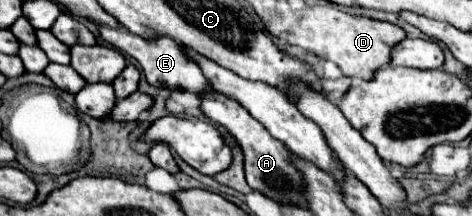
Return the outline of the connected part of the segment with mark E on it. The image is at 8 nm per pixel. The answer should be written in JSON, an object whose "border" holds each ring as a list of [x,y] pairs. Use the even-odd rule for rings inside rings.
{"border":[[[97,25],[97,29],[109,45],[119,49],[121,53],[127,53],[127,55],[135,57],[141,63],[143,73],[145,73],[145,77],[151,85],[187,89],[195,95],[203,95],[205,91],[213,89],[209,85],[209,81],[203,77],[199,65],[191,59],[191,55],[185,53],[175,41],[171,41],[171,37],[159,37],[159,41],[143,41],[143,37],[135,37],[135,33],[127,33],[127,29],[123,29],[123,25],[119,25],[119,29],[111,29],[107,25]]]}

